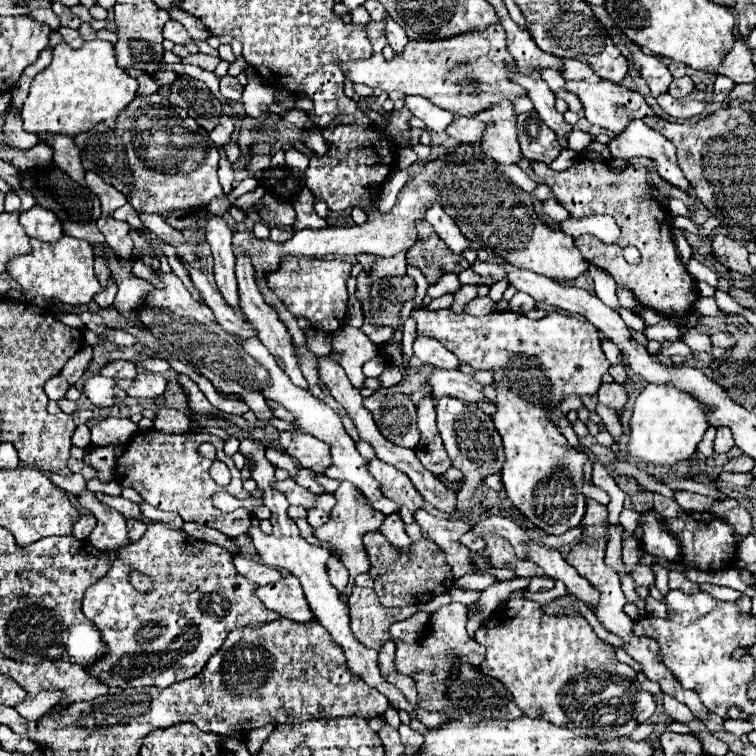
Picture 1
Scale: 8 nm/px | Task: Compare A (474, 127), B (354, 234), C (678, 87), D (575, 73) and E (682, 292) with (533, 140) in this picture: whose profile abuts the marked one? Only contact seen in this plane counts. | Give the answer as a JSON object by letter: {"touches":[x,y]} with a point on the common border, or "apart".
{"A":"apart","B":"apart","C":"apart","D":"apart","E":{"touches":[540,161]}}

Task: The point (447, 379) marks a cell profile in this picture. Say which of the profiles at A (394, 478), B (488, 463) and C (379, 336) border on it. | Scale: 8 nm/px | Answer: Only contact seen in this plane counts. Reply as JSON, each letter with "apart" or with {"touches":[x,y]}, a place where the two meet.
{"A":"apart","B":{"touches":[456,397]},"C":"apart"}

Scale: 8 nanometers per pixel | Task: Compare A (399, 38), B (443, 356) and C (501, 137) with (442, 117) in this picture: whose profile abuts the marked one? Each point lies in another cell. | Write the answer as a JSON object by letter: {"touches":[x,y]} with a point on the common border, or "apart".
{"A":"apart","B":"apart","C":"apart"}

